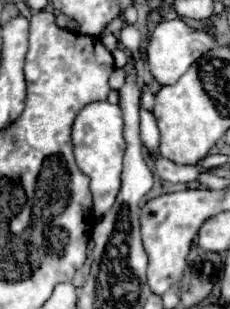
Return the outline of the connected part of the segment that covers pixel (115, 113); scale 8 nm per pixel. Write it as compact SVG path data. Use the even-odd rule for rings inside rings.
M110 101L88 103L74 121L72 127L72 145L74 157L82 173L90 177L90 191L94 197L94 215L104 215L110 211L116 195L120 191L120 173L122 173L122 157L126 151L126 143L122 137L122 111L118 105Z

